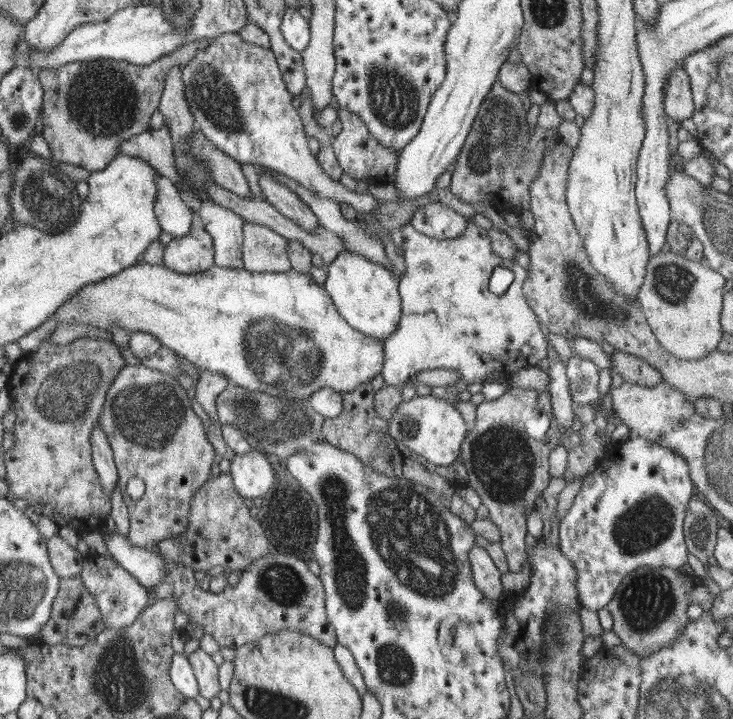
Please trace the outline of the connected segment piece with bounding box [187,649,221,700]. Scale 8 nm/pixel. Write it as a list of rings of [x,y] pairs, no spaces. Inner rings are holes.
[[[198,649],[187,658],[197,678],[199,694],[208,700],[218,696],[218,692],[221,690],[218,682],[219,666],[213,661],[210,654],[206,654],[204,650]]]

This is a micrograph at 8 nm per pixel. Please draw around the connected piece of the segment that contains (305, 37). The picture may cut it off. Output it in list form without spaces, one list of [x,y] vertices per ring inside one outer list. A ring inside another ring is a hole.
[[[287,7],[280,24],[282,36],[293,50],[302,53],[311,41],[311,24],[296,8]]]

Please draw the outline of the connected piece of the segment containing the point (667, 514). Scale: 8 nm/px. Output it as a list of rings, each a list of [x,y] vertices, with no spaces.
[[[637,433],[625,442],[611,446],[609,454],[601,459],[596,469],[583,477],[581,489],[559,526],[558,546],[576,568],[576,590],[582,607],[595,611],[605,608],[622,580],[638,568],[681,569],[689,553],[683,525],[694,486],[687,460],[668,447]]]

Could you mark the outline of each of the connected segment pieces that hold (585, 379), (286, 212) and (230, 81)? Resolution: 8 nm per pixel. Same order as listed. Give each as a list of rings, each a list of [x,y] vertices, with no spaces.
[[[574,352],[565,367],[574,402],[581,405],[590,404],[593,408],[597,400],[601,403],[598,393],[598,366]]]
[[[259,170],[258,175],[263,200],[276,207],[280,214],[294,220],[304,230],[315,230],[319,227],[317,216],[297,194],[294,194],[294,191],[277,182],[272,175],[266,175],[262,170]]]
[[[238,33],[222,34],[196,52],[182,70],[182,79],[188,105],[199,114],[199,129],[238,163],[274,170],[320,196],[351,205],[358,214],[374,214],[379,201],[372,194],[344,187],[318,166],[306,144],[302,120],[292,106],[292,94],[280,76],[278,59],[271,48],[245,41]]]

